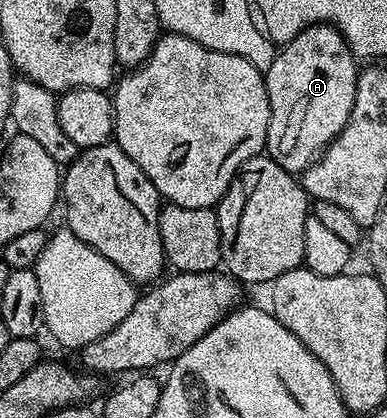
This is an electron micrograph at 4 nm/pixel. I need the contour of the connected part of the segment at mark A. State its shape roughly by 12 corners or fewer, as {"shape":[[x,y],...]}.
{"shape":[[332,25],[264,71],[265,152],[305,173],[344,131],[359,72]]}

